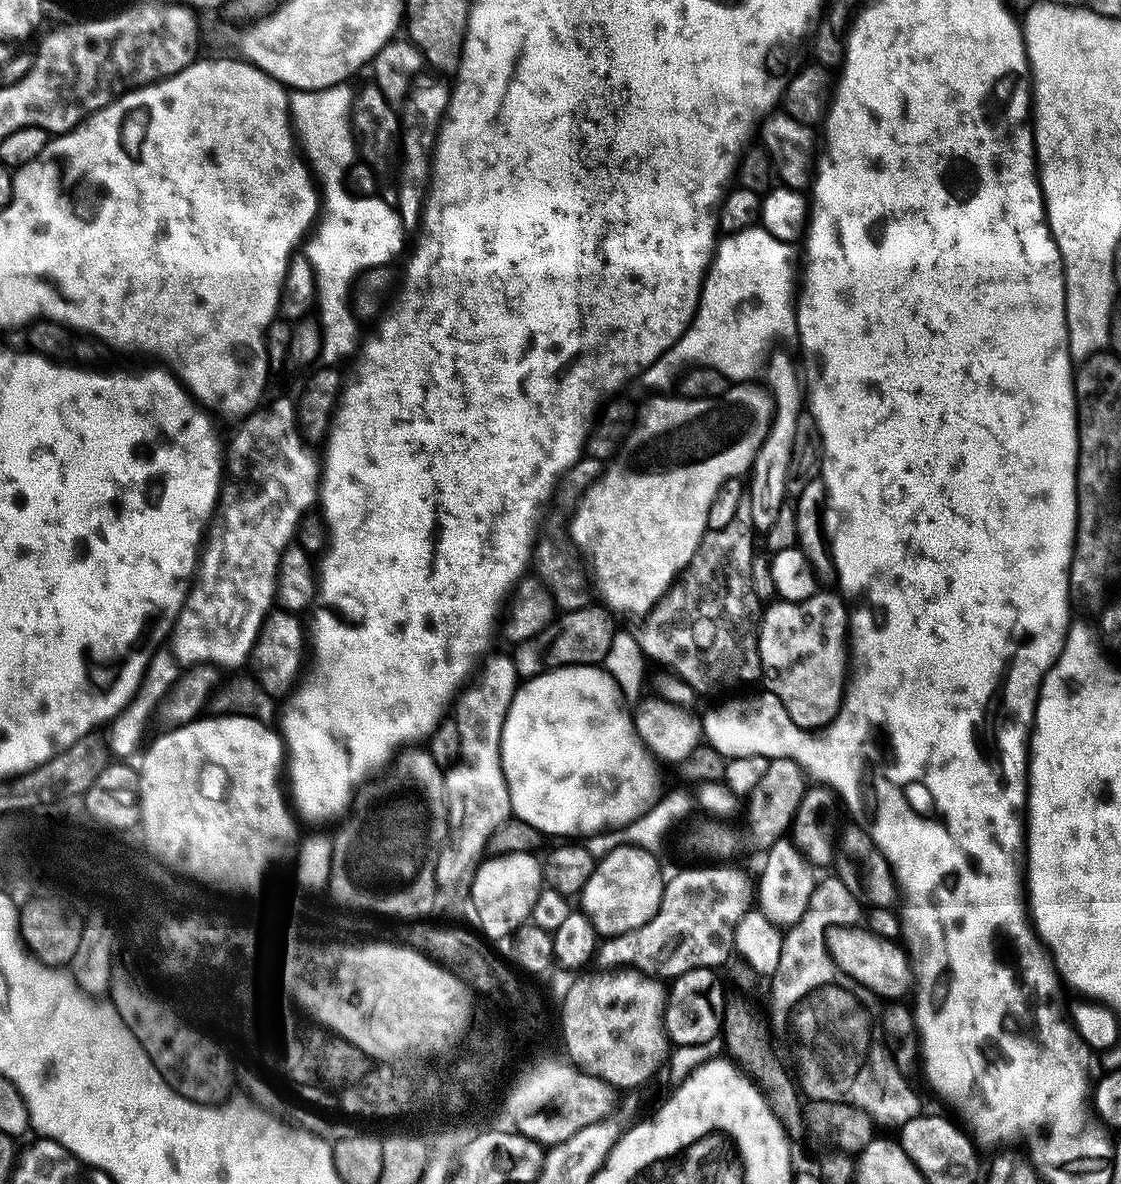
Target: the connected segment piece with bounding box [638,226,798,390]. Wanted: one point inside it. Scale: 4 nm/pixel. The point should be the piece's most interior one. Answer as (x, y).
(747, 302)

